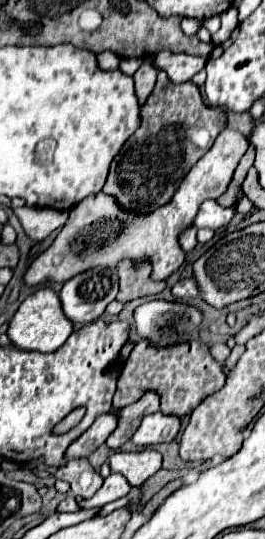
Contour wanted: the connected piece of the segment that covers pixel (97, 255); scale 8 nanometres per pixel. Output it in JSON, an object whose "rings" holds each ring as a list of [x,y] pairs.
{"rings":[[[224,128],[216,138],[214,146],[190,168],[180,188],[176,190],[172,202],[146,216],[140,214],[132,216],[132,212],[118,208],[116,200],[104,192],[88,196],[70,210],[70,218],[62,228],[62,232],[58,234],[58,238],[54,240],[54,244],[42,256],[38,256],[38,260],[30,264],[24,276],[26,284],[36,286],[48,280],[66,282],[88,268],[94,266],[114,268],[122,258],[138,262],[142,256],[148,256],[152,260],[152,278],[166,280],[172,272],[176,272],[184,264],[184,250],[178,244],[178,234],[188,226],[192,226],[198,208],[204,200],[218,198],[226,192],[232,174],[246,152],[246,144],[248,140],[244,134],[232,128]]]}

